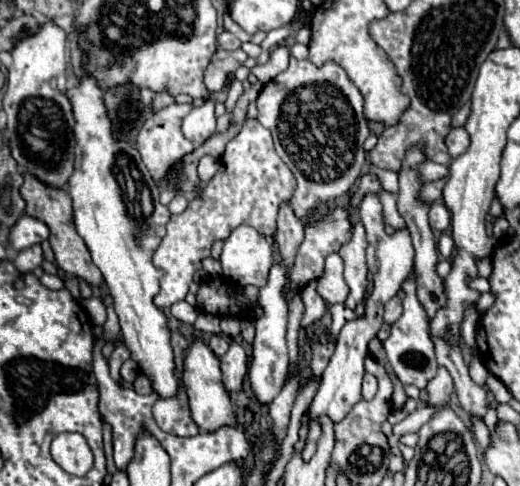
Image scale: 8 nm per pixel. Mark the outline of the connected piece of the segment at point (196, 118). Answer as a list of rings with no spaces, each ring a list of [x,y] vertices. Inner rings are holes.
[[[208,99],[202,107],[194,107],[182,121],[182,133],[192,143],[200,145],[216,131],[216,117],[214,117],[214,103]]]

